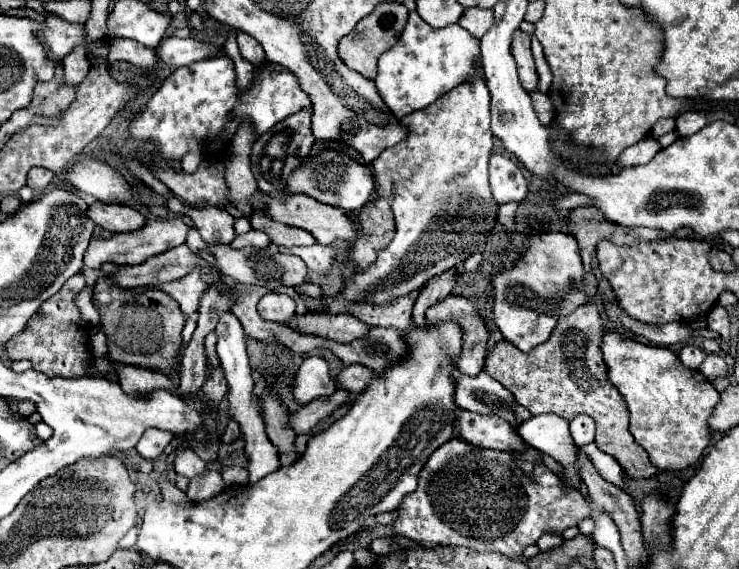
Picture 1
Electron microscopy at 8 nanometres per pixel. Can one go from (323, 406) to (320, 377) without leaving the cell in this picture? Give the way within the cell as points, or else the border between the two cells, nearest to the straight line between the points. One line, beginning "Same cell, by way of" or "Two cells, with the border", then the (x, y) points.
Two cells, with the border (303, 406), (318, 397), (329, 397), (338, 386)

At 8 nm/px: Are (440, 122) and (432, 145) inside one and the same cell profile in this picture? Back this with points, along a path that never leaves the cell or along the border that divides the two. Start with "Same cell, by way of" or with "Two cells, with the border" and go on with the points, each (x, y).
Same cell, by way of (435, 134)

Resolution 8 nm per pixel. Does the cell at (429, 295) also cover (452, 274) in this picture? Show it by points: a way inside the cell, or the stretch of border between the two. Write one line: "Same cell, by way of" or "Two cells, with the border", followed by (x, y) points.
Same cell, by way of (438, 285)

